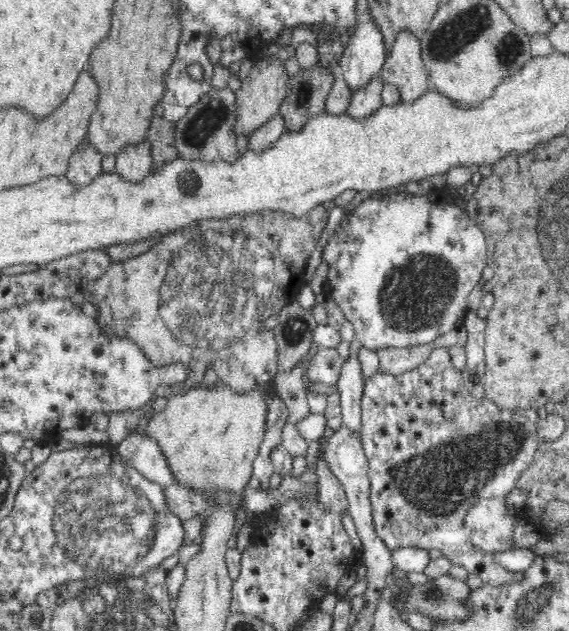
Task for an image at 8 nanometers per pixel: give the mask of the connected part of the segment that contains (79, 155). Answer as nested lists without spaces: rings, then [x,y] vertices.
[[[86,137],[74,148],[69,159],[66,175],[75,183],[83,185],[101,174],[103,153]]]

